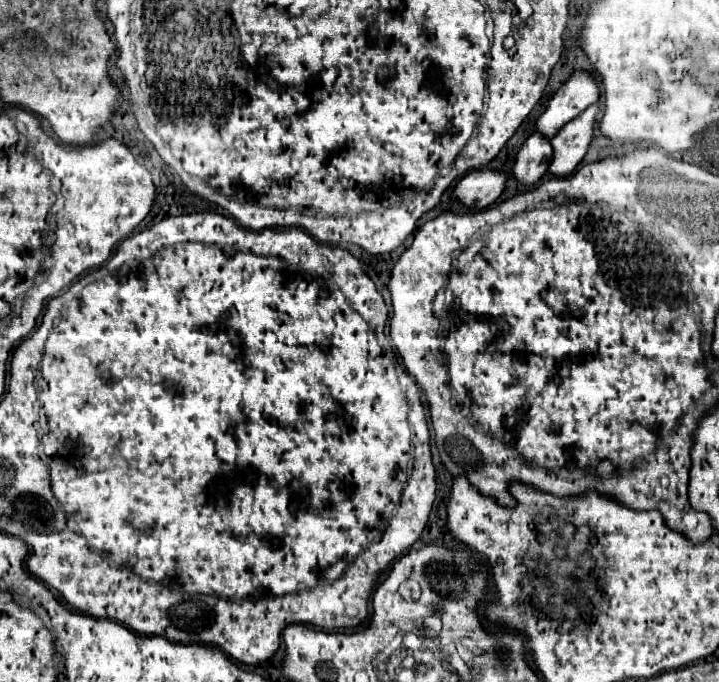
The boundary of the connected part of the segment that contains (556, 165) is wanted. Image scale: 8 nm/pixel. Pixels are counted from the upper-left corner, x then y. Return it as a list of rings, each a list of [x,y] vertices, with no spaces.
[[[597,104],[589,106],[579,118],[571,120],[567,126],[559,130],[559,134],[551,140],[553,158],[549,164],[549,174],[553,176],[569,176],[577,164],[583,160],[589,142],[593,140],[593,122],[597,116]]]

